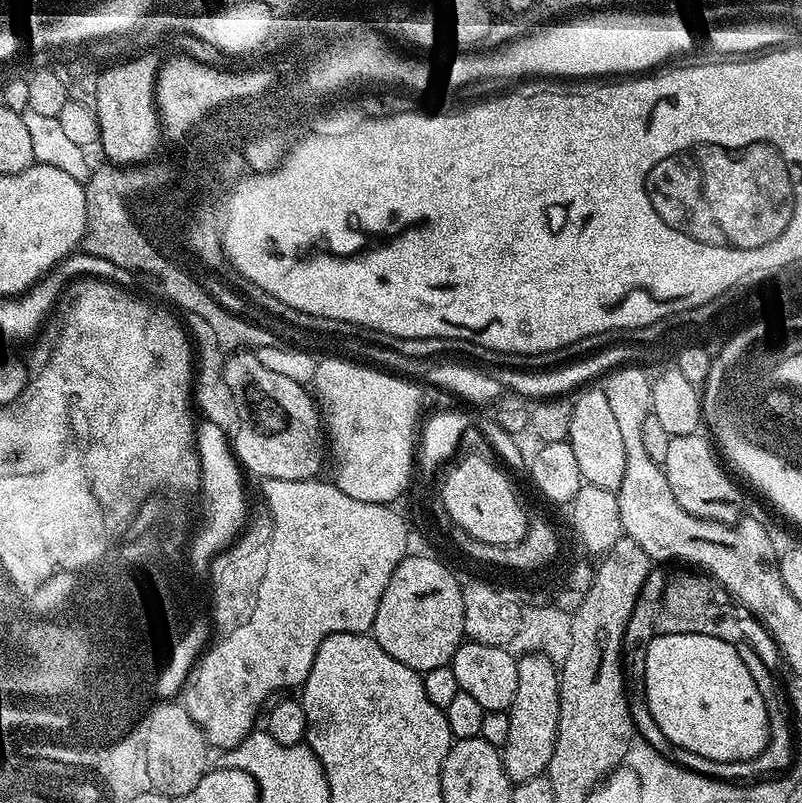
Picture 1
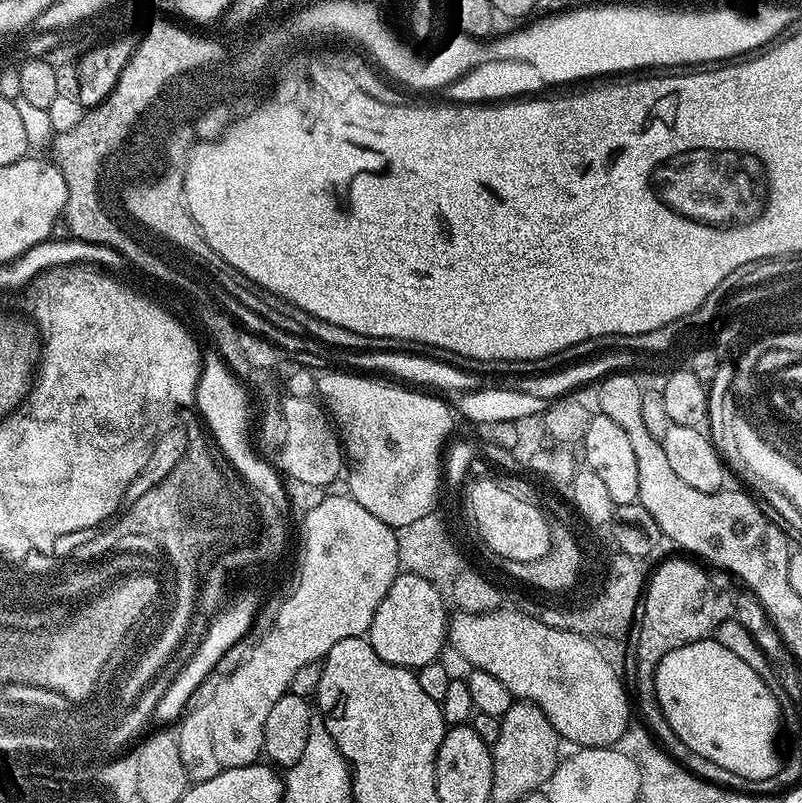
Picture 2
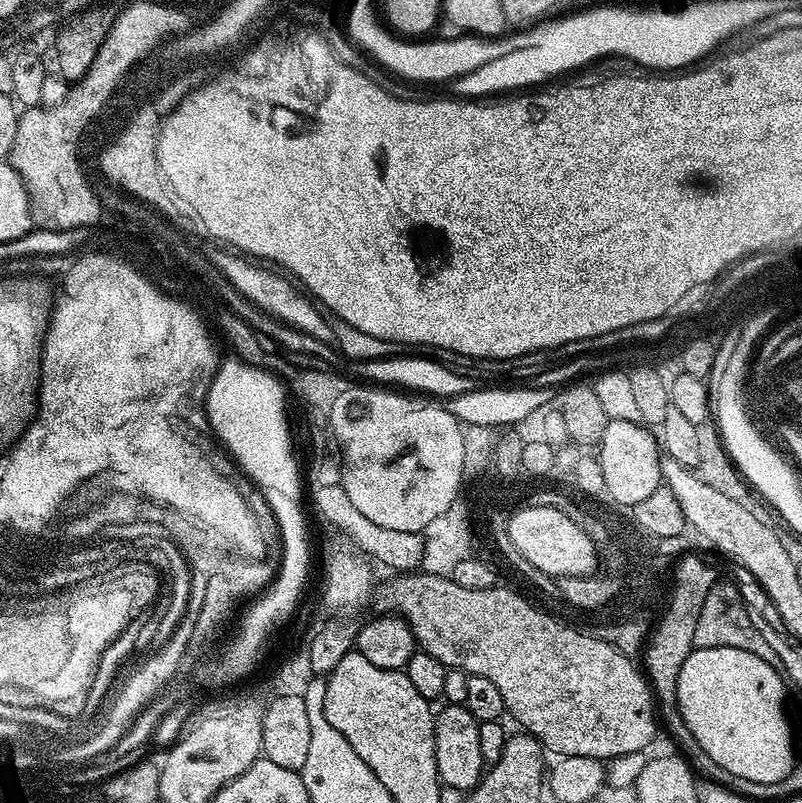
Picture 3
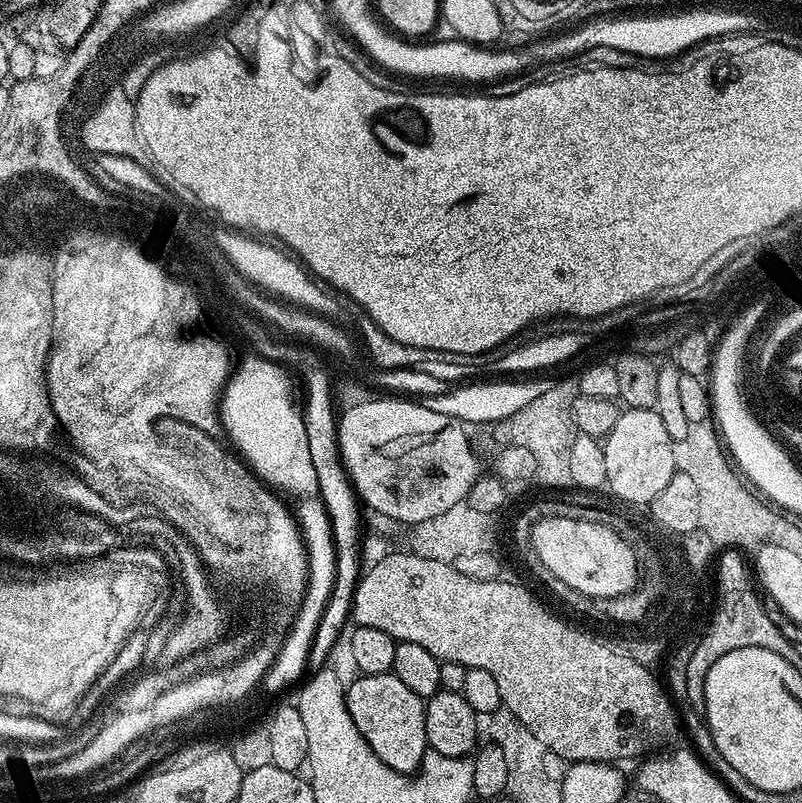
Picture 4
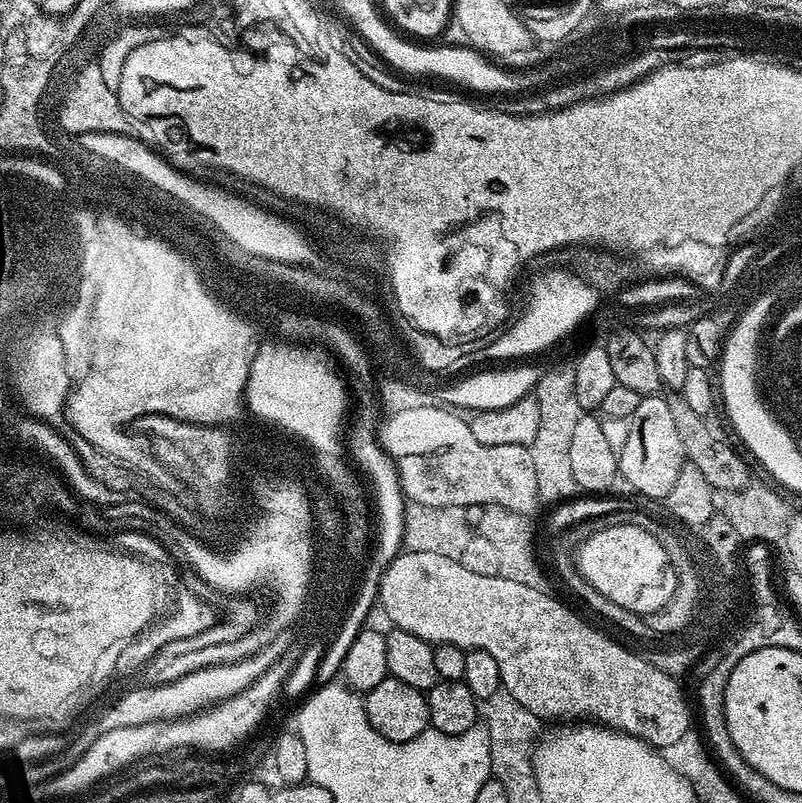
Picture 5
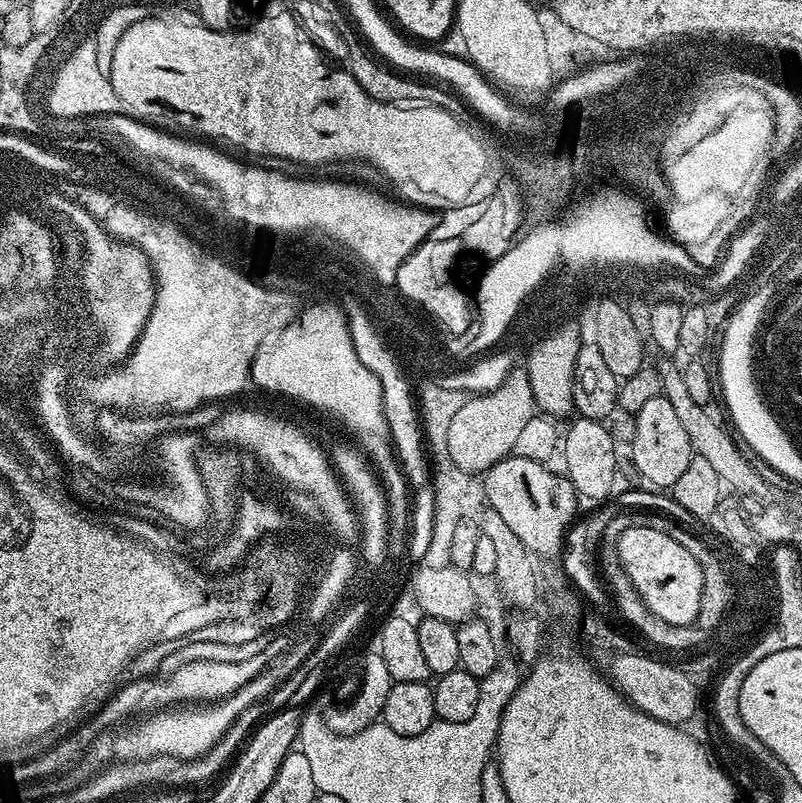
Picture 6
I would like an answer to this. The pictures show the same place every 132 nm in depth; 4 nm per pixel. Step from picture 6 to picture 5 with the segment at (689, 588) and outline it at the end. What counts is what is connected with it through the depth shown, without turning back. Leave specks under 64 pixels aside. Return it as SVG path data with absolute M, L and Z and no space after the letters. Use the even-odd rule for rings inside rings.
M611 526L610 529L598 530L592 537L588 537L579 545L574 553L574 567L586 582L598 590L610 602L618 602L626 610L635 612L641 618L647 618L653 612L662 610L670 598L674 598L676 589L675 567L671 564L662 543L652 534L648 534L641 526Z

